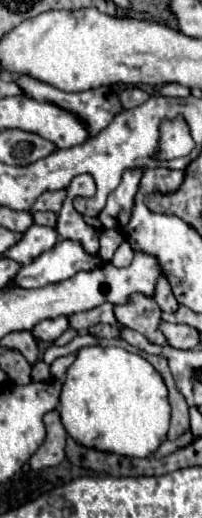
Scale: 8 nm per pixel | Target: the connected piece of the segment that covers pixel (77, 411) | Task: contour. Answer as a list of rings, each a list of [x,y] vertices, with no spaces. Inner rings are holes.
[[[83,347],[67,371],[59,413],[67,433],[83,447],[125,457],[149,457],[167,439],[171,405],[159,371],[121,347]]]

